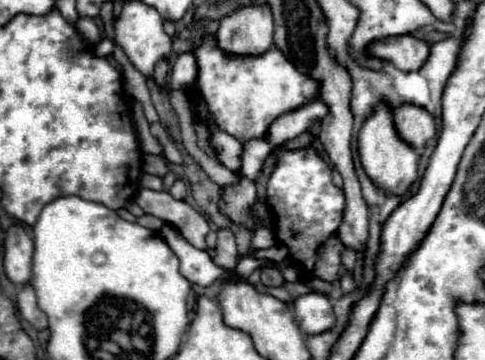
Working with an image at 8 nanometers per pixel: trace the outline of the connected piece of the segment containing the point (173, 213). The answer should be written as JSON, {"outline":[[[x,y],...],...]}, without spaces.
{"outline":[[[141,188],[137,192],[135,202],[143,208],[143,212],[173,224],[191,246],[199,250],[207,250],[205,236],[209,232],[209,224],[187,202],[175,200],[169,192],[155,192],[147,188]]]}

